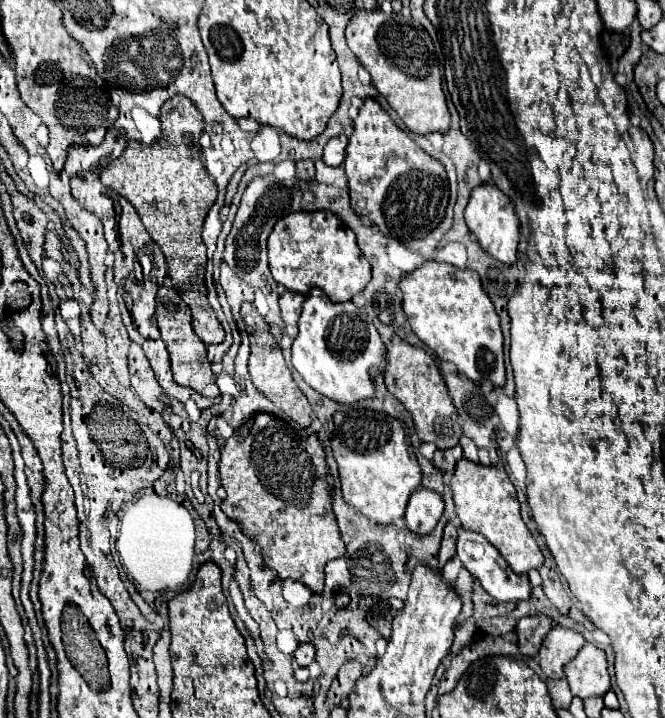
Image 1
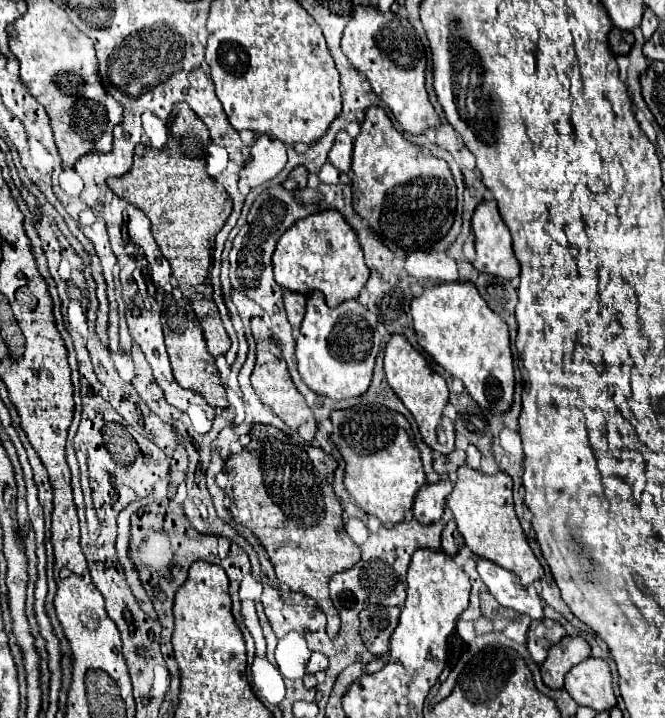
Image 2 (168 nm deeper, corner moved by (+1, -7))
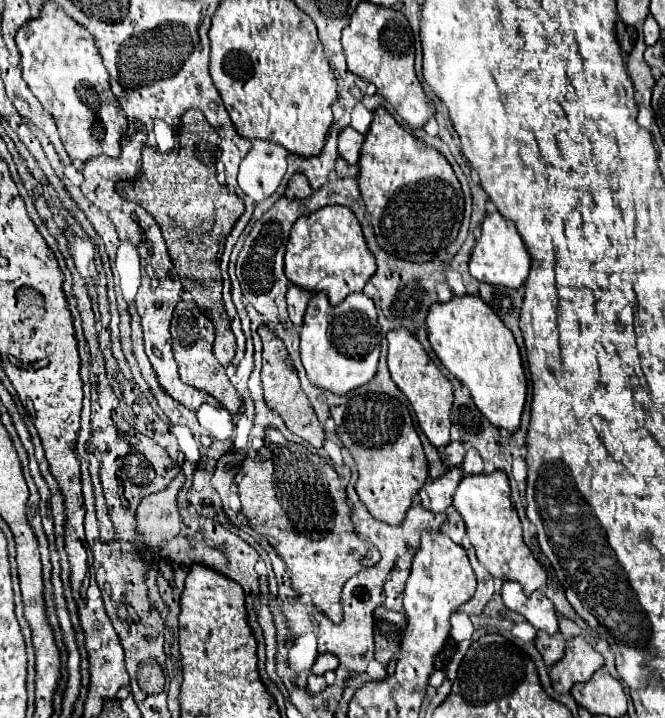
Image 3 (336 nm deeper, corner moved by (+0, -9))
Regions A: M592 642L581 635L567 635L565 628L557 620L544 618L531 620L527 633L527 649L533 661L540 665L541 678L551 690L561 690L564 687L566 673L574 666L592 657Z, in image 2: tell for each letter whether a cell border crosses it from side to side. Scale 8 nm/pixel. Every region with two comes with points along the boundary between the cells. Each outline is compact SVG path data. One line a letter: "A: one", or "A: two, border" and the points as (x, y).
A: two, border (566, 635), (547, 653), (545, 660), (540, 665)

